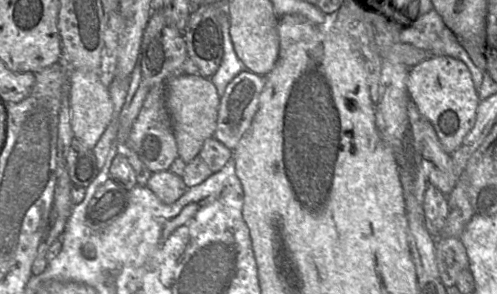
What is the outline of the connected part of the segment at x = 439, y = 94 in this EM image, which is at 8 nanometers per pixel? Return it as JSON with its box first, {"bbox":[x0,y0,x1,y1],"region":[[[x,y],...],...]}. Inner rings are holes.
{"bbox":[407,63,480,154],"region":[[[449,63],[420,64],[409,71],[407,91],[418,112],[432,125],[443,150],[453,154],[474,126],[480,103],[470,76]]]}

